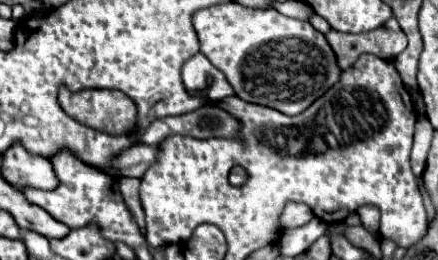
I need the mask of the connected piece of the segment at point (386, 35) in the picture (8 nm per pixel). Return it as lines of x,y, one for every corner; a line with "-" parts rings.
391,17
385,25
365,33
351,34
330,30
327,43
331,45
341,69
347,69
363,53
371,53
387,61
395,59
407,47
407,37
401,31
397,19

